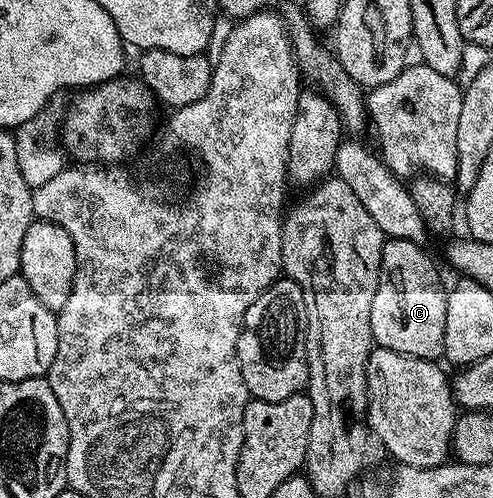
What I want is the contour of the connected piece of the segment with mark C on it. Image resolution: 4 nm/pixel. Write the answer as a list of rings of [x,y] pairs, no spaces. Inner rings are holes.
[[[389,238],[382,249],[380,280],[374,293],[374,305],[370,305],[370,329],[375,346],[394,349],[394,353],[406,353],[419,359],[439,360],[444,354],[446,333],[446,301],[448,291],[440,284],[440,275],[430,256],[419,243]]]

